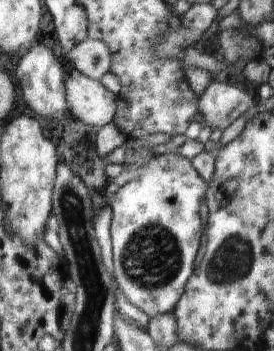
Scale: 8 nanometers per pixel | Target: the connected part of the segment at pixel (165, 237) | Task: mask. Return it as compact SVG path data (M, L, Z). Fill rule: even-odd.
M176 150L153 156L141 165L139 175L121 186L108 201L112 209L110 235L113 253L114 277L119 291L127 301L139 307L147 317L154 318L171 313L185 284L195 267L204 227L199 217L199 207L205 197L207 182L193 168L192 160L185 159Z

